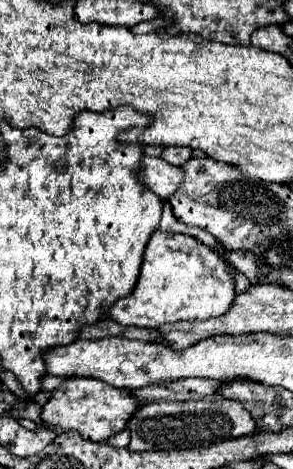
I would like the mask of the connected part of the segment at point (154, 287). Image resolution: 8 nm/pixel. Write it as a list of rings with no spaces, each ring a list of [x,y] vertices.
[[[154,231],[140,271],[138,285],[130,297],[118,299],[110,309],[110,319],[120,325],[162,327],[164,323],[210,319],[224,315],[234,303],[234,273],[226,261],[194,237]]]

